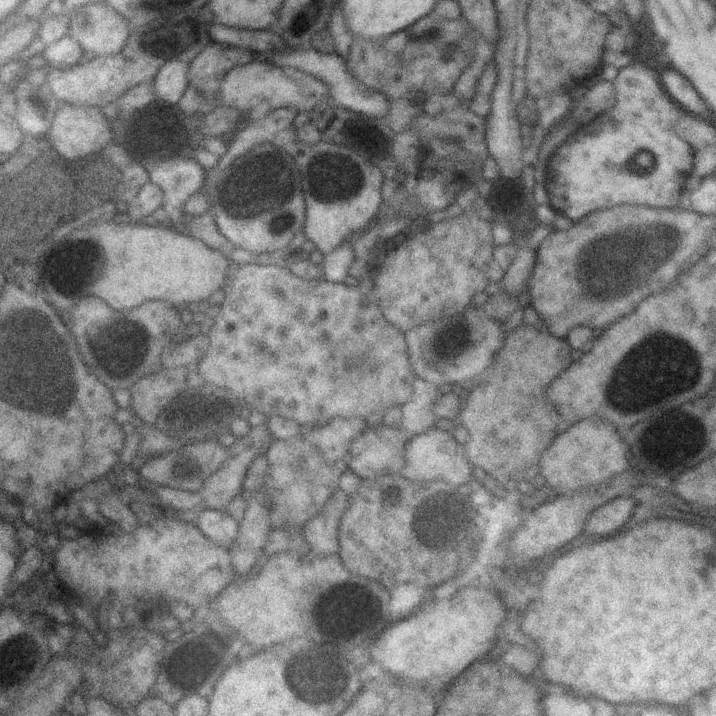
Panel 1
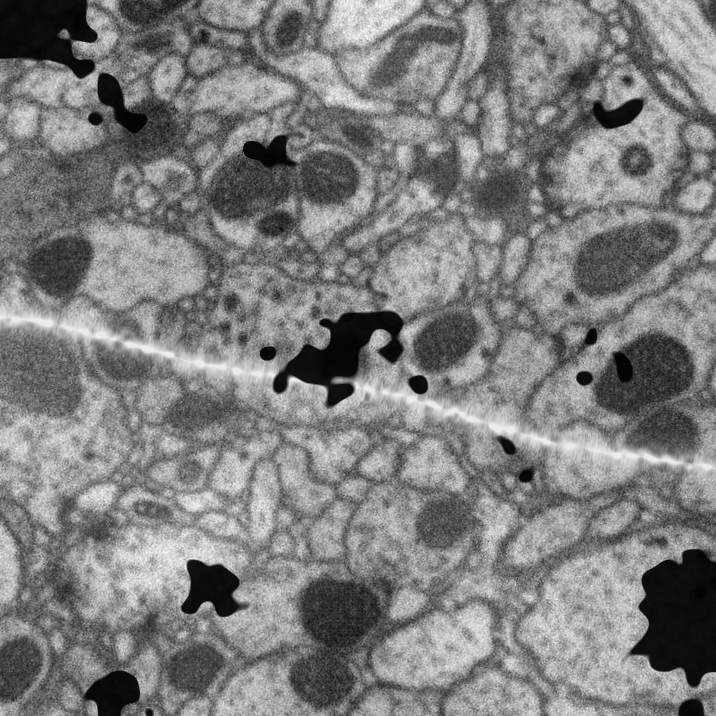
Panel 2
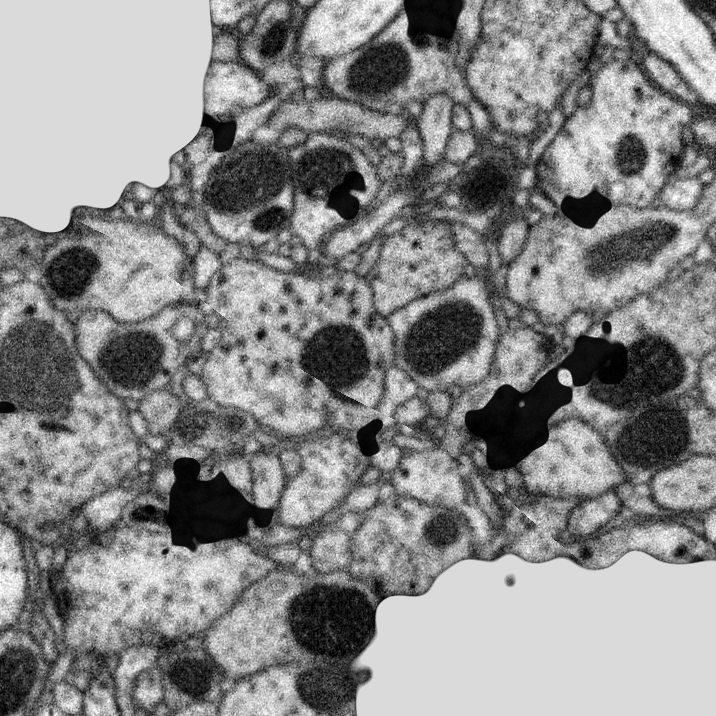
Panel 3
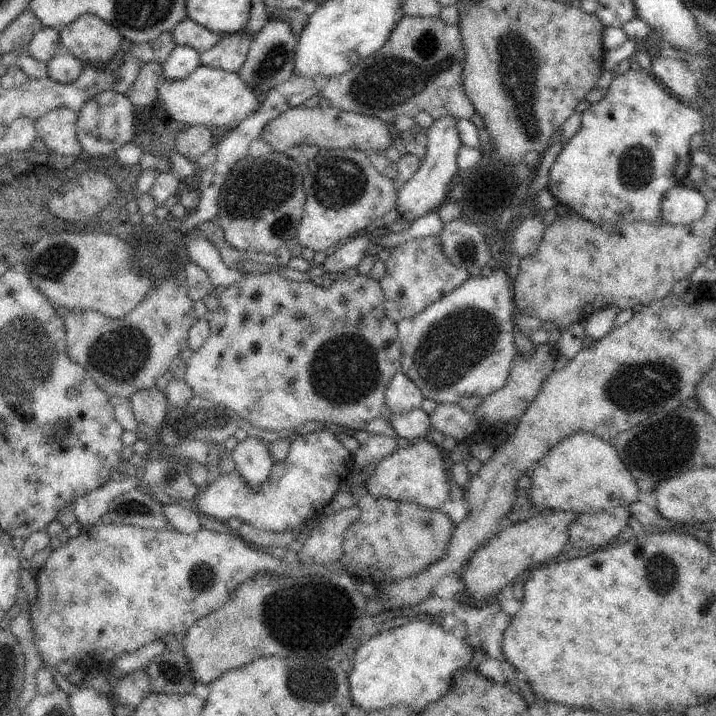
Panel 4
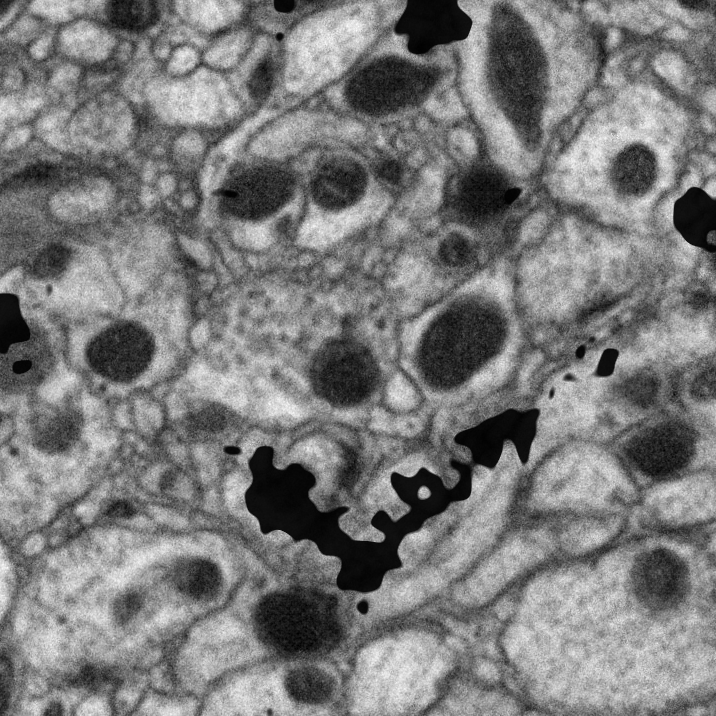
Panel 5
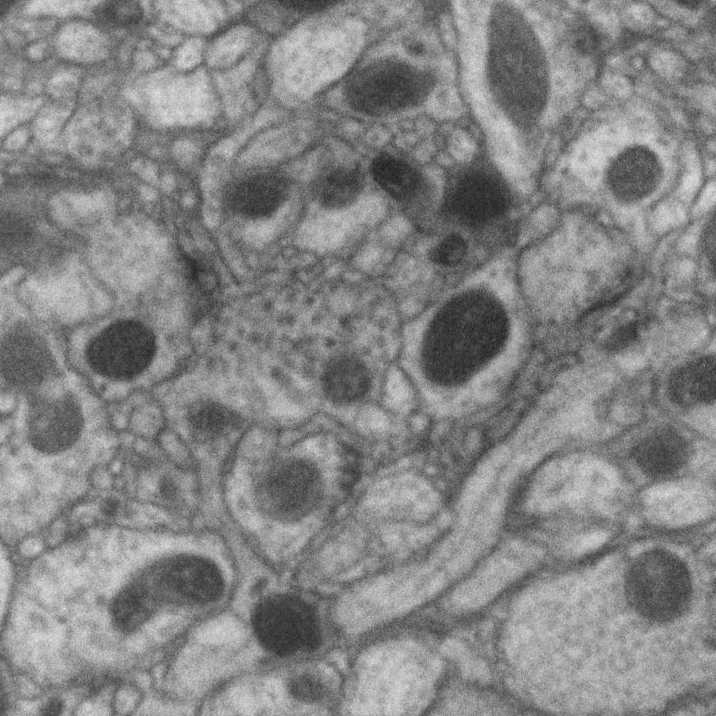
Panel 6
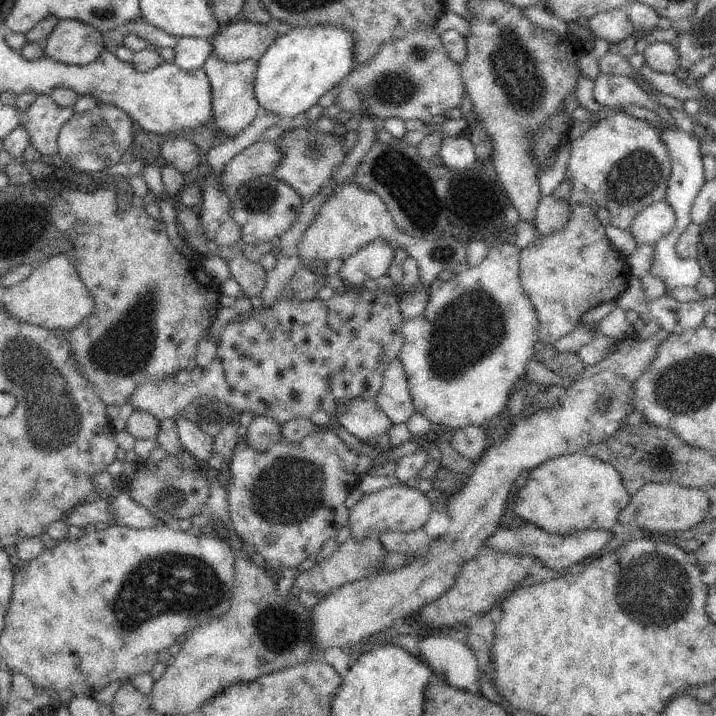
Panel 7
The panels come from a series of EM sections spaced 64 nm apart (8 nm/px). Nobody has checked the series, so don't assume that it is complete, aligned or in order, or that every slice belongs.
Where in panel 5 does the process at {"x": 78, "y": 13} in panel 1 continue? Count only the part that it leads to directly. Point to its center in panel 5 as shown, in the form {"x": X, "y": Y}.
{"x": 85, "y": 41}

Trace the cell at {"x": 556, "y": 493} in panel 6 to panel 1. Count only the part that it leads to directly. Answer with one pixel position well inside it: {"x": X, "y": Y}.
{"x": 592, "y": 451}

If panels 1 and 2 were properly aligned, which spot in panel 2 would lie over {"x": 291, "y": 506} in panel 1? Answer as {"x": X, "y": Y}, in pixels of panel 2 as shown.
{"x": 297, "y": 507}

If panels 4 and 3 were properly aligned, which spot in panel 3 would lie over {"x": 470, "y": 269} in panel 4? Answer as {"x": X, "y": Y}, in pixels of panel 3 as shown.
{"x": 459, "y": 262}

